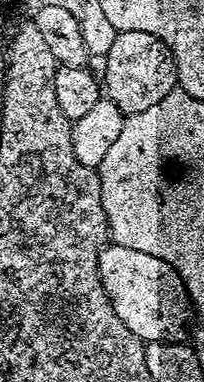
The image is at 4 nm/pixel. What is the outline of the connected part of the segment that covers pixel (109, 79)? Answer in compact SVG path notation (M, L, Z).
M122 30L114 33L113 40L104 54L104 93L126 116L147 112L147 108L159 104L159 100L163 100L163 96L178 89L177 65L173 59L173 53L167 48L167 44L163 44L163 40L151 36L151 32Z

